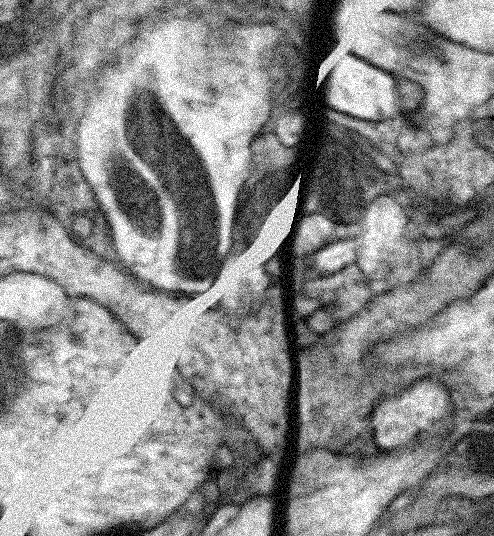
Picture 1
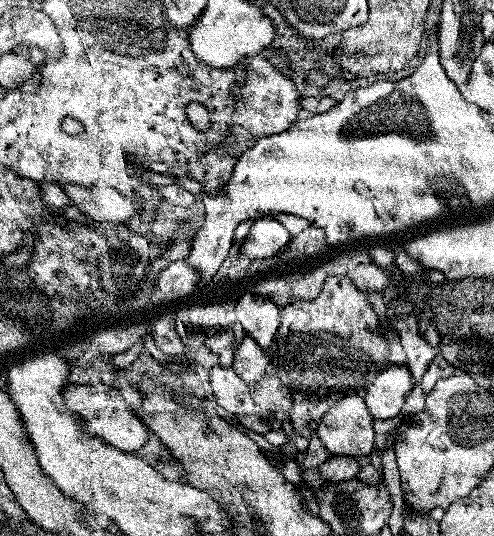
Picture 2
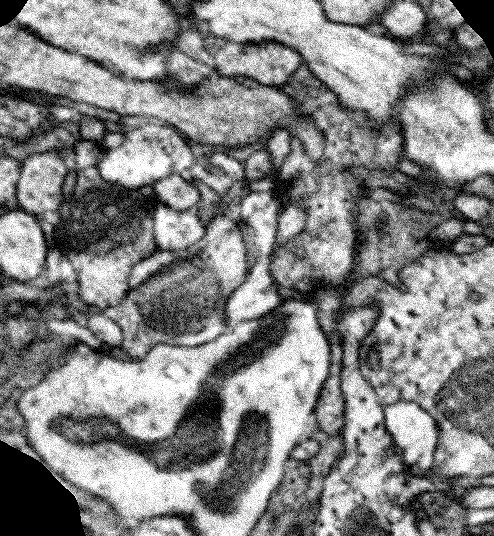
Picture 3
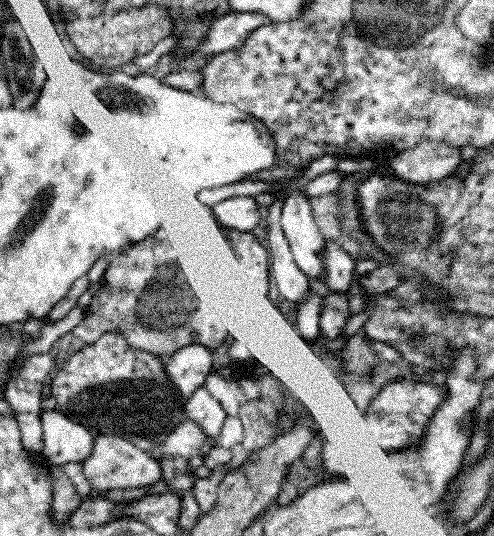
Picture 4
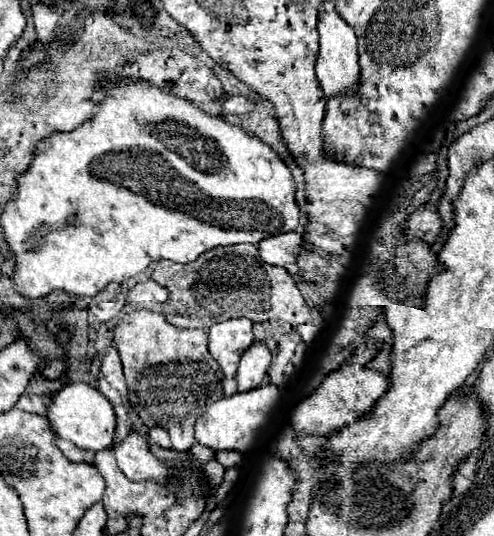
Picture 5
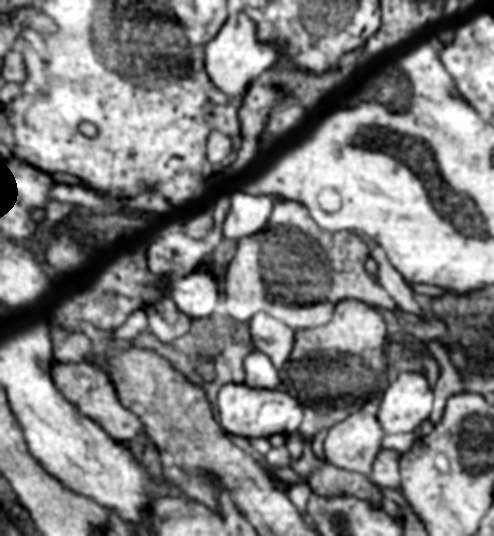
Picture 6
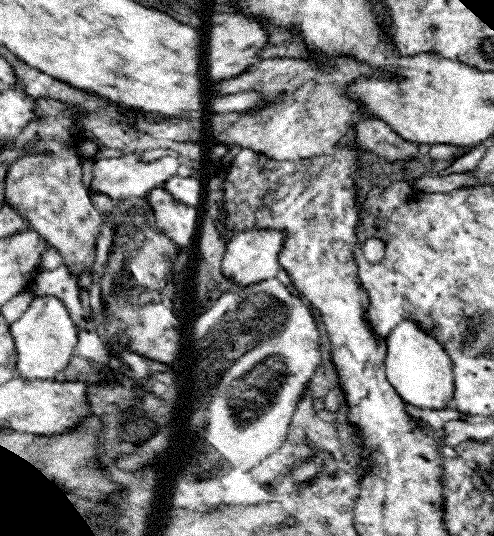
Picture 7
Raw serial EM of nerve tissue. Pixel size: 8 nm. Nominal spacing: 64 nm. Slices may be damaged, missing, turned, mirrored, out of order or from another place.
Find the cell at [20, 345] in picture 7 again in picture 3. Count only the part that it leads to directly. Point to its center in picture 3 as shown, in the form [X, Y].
[18, 244]

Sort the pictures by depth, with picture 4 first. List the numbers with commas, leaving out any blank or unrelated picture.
4, 2, 6, 3, 5, 1, 7

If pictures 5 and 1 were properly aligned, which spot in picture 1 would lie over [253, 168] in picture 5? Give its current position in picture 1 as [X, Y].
[145, 247]

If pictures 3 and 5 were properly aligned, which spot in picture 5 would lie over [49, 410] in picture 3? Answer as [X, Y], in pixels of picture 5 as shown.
[33, 269]

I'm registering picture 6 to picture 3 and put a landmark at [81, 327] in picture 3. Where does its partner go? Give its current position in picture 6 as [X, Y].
[399, 298]

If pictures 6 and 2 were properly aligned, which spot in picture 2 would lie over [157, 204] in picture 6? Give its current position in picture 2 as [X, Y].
[138, 177]

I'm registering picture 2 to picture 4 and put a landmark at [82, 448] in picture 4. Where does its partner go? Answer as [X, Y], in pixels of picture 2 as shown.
[369, 411]

